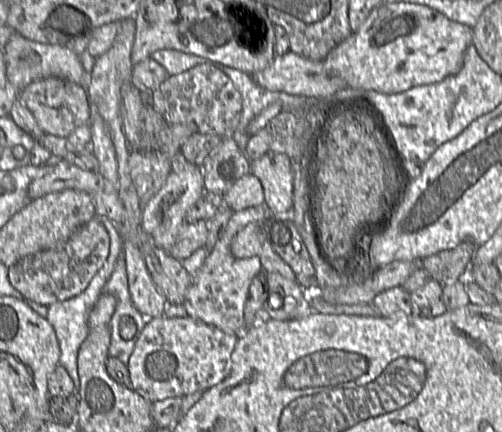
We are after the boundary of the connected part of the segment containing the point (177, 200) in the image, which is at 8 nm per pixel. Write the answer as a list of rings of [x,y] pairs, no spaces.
[[[181,153],[171,158],[171,172],[162,188],[142,207],[141,228],[154,239],[155,244],[169,252],[180,228],[186,223],[186,213],[203,195],[202,167],[188,162]]]

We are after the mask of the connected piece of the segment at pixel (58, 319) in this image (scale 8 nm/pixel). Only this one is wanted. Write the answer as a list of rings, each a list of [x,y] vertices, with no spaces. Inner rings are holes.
[[[97,216],[105,226],[109,237],[110,237],[110,251],[109,255],[103,264],[103,266],[98,270],[98,272],[91,279],[87,288],[75,297],[68,300],[56,302],[48,306],[48,312],[46,319],[52,325],[55,330],[57,340],[60,348],[60,361],[59,364],[62,365],[74,382],[74,393],[77,395],[80,380],[78,376],[77,369],[77,357],[81,344],[86,339],[90,333],[90,328],[88,326],[89,315],[102,294],[104,294],[104,288],[109,278],[111,277],[117,259],[122,253],[123,237],[121,236],[118,225],[112,220],[105,216]]]

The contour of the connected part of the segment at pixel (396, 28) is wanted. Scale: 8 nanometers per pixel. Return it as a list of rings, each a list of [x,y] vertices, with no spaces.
[[[407,2],[382,3],[371,11],[356,32],[333,48],[322,62],[328,75],[342,78],[353,89],[397,94],[415,86],[441,82],[457,74],[463,66],[465,51],[472,44],[472,28],[452,21],[428,6]]]

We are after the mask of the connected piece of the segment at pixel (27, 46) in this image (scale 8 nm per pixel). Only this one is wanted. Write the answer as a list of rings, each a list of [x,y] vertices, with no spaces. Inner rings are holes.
[[[16,32],[3,46],[2,52],[6,63],[6,77],[18,91],[46,77],[58,77],[78,84],[83,78],[84,67],[80,57],[72,50],[59,45],[39,43]]]

